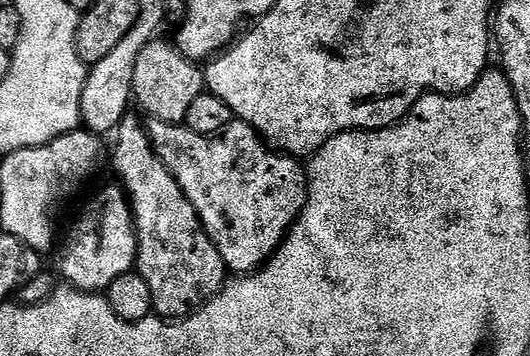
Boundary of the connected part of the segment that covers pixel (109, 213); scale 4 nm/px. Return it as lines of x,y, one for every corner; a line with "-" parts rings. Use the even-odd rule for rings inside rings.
114,184
115,186
103,186
87,203
83,206
83,211
76,216
71,222
71,227
67,230
67,235
62,235
61,245
58,247
59,250
59,274
64,278
66,285
72,290
83,290
86,294
103,294
109,288
109,284
113,284
113,280
117,280
117,276
125,276
126,274
132,273
136,269
135,257
137,256
137,236
135,235
135,218
131,214
131,204
129,201
129,195
126,190
123,189
122,185

